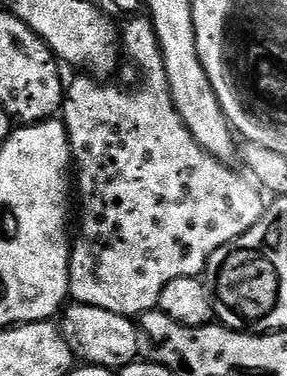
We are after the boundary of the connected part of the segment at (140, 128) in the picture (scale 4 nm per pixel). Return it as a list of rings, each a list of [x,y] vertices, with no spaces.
[[[132,18],[125,28],[122,28],[122,52],[125,57],[129,56],[132,59],[132,64],[138,71],[144,72],[140,76],[140,85],[137,86],[133,92],[127,92],[124,88],[119,88],[116,84],[108,84],[112,82],[105,82],[103,79],[97,78],[91,74],[76,74],[76,77],[71,81],[67,81],[64,90],[64,103],[62,105],[62,119],[66,130],[68,131],[68,141],[70,142],[70,150],[72,151],[72,163],[74,165],[74,188],[80,191],[80,233],[75,233],[74,239],[71,241],[70,247],[72,250],[72,257],[70,258],[70,286],[68,287],[68,295],[75,303],[85,304],[86,306],[98,306],[102,310],[110,310],[110,314],[122,314],[129,318],[139,318],[145,312],[151,312],[157,307],[162,298],[162,290],[166,290],[166,286],[170,286],[170,282],[174,282],[174,278],[190,278],[191,276],[199,277],[203,273],[204,268],[208,265],[208,259],[214,254],[214,250],[218,250],[222,246],[226,246],[226,242],[234,242],[234,238],[238,238],[242,234],[246,234],[246,230],[250,230],[250,226],[254,226],[263,218],[266,207],[266,196],[263,191],[247,175],[238,173],[232,169],[231,163],[214,158],[208,153],[190,134],[190,130],[186,126],[186,122],[182,122],[182,114],[178,114],[178,110],[172,101],[172,95],[168,89],[166,82],[166,62],[162,62],[162,50],[158,46],[158,38],[156,37],[156,27],[153,26],[151,19],[144,18],[144,20],[136,20],[140,18]]]

